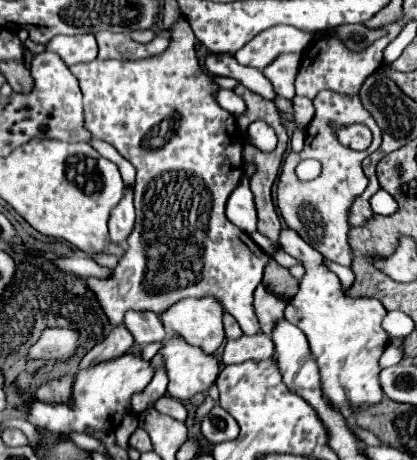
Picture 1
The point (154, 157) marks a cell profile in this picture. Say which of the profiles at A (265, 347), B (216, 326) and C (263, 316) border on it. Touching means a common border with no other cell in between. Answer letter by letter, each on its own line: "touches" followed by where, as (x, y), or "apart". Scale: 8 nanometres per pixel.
A: touches (251, 334)
B: touches (197, 298)
C: touches (253, 307)

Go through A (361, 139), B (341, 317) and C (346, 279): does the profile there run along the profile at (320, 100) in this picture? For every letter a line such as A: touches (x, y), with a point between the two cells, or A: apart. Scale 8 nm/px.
A: touches (351, 147)
B: touches (306, 241)
C: touches (338, 263)

